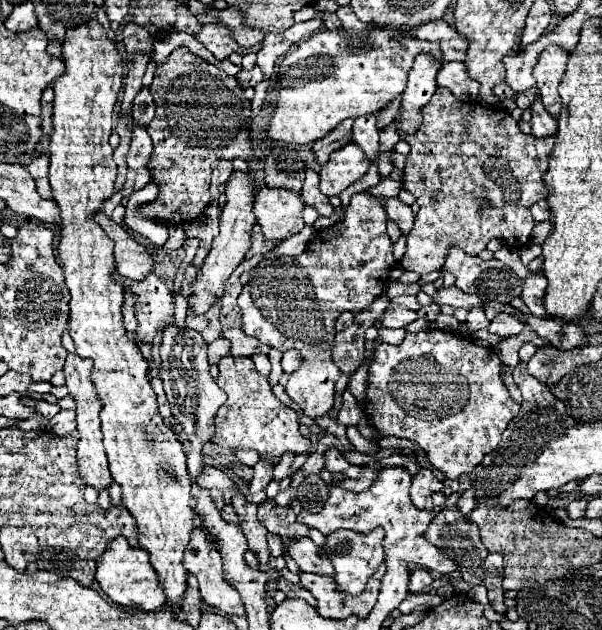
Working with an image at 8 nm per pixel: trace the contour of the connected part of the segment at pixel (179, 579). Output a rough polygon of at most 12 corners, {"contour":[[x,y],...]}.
{"contour":[[69,29],[49,183],[69,333],[103,445],[177,611],[195,527],[185,451],[123,327],[109,135],[121,55]]}

